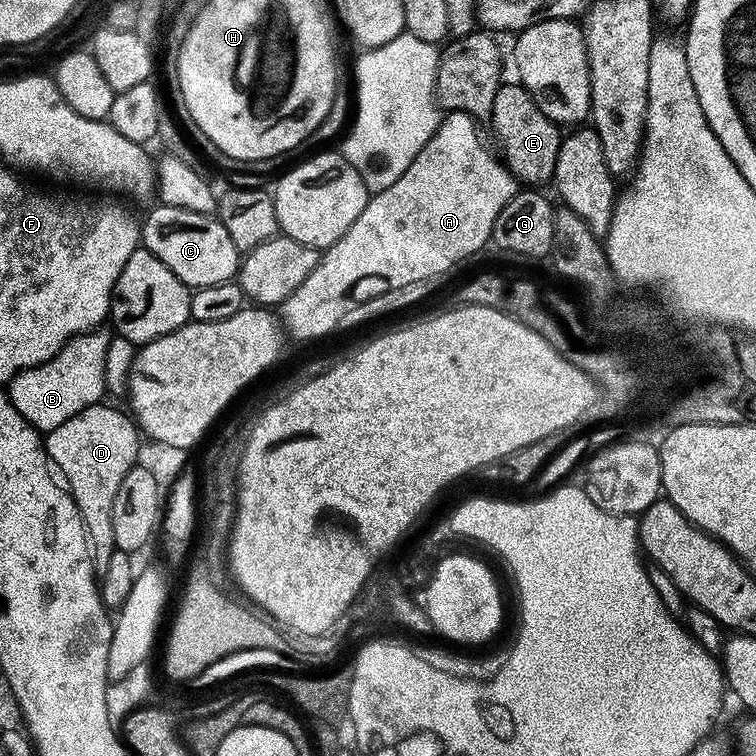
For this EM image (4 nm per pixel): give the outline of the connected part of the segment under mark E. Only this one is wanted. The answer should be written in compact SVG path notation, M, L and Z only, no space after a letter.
M519 82L501 83L498 94L494 94L494 114L490 124L500 139L502 159L517 181L524 186L544 186L556 175L558 150L562 139L561 125L554 123L538 106L536 99Z

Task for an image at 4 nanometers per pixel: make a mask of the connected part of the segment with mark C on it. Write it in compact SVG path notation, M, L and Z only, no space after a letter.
M157 203L142 220L142 244L174 273L189 290L218 286L218 282L236 280L242 253L236 249L226 226L212 214L198 214L194 210L182 210L182 206L166 206Z

